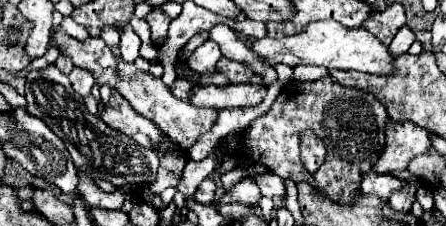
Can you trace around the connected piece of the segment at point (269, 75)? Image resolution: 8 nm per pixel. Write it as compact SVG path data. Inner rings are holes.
M216 24L210 30L210 38L220 46L222 56L248 64L250 70L254 70L254 76L262 76L262 84L270 86L278 80L278 74L272 66L266 66L252 50L248 50L248 46L226 26L226 24Z

